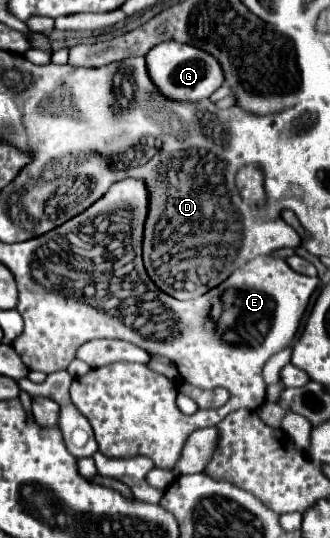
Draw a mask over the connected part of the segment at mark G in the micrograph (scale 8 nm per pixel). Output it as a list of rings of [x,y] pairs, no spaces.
[[[164,42],[164,44],[154,46],[146,54],[146,68],[148,68],[150,80],[154,82],[154,86],[158,86],[158,92],[162,92],[162,96],[176,100],[176,102],[204,100],[214,90],[218,90],[224,82],[222,68],[210,54],[206,54],[200,48],[178,44],[178,42]]]

